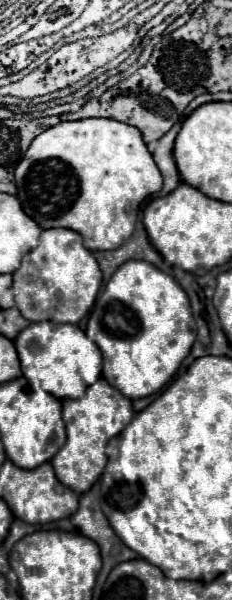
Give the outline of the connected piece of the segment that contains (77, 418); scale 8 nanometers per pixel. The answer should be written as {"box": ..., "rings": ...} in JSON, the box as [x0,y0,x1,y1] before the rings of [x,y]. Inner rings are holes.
{"box":[50,379,134,495],"rings":[[[98,379],[94,385],[90,385],[82,399],[66,399],[62,401],[62,405],[64,405],[62,417],[66,423],[68,439],[66,445],[54,455],[50,463],[58,475],[58,481],[80,495],[86,493],[102,475],[108,461],[104,453],[106,443],[132,421],[134,409],[132,401],[126,399],[118,389],[110,387],[106,379]]]}

